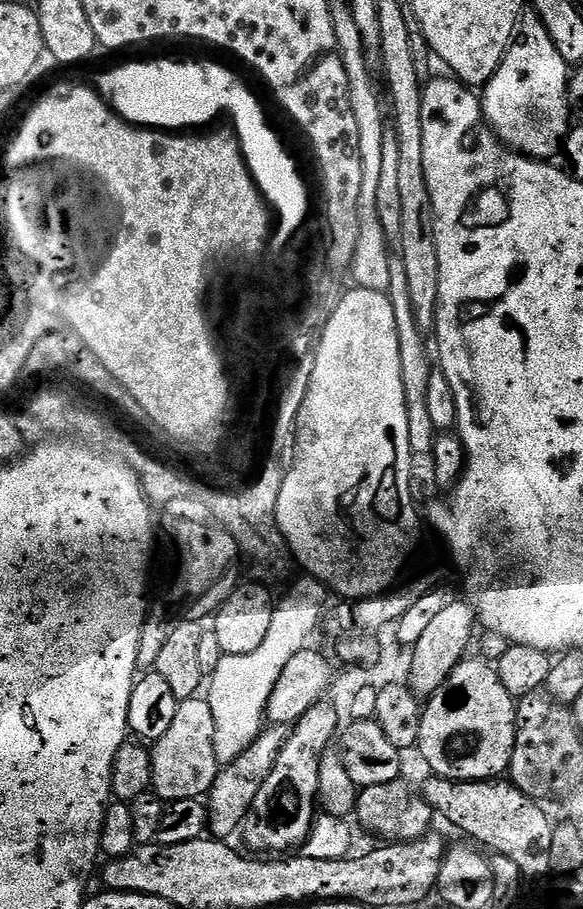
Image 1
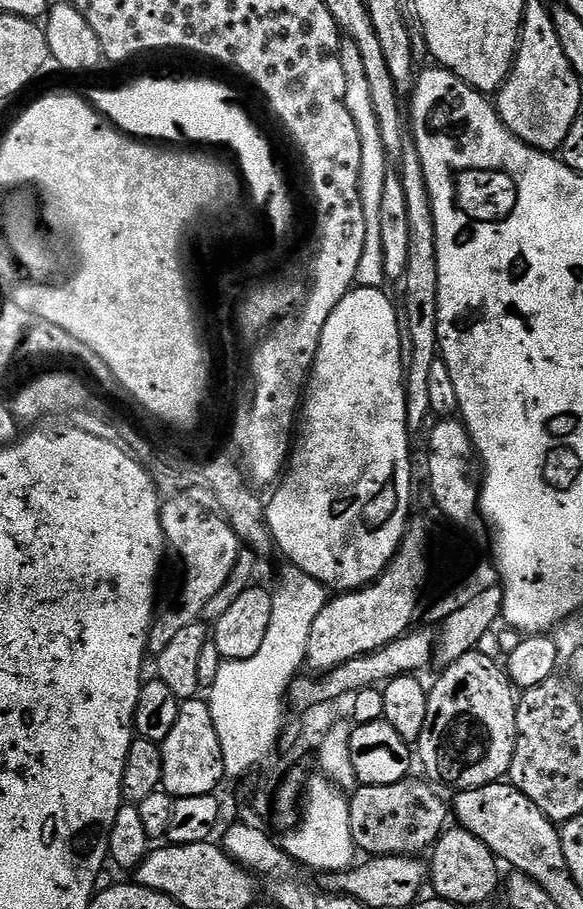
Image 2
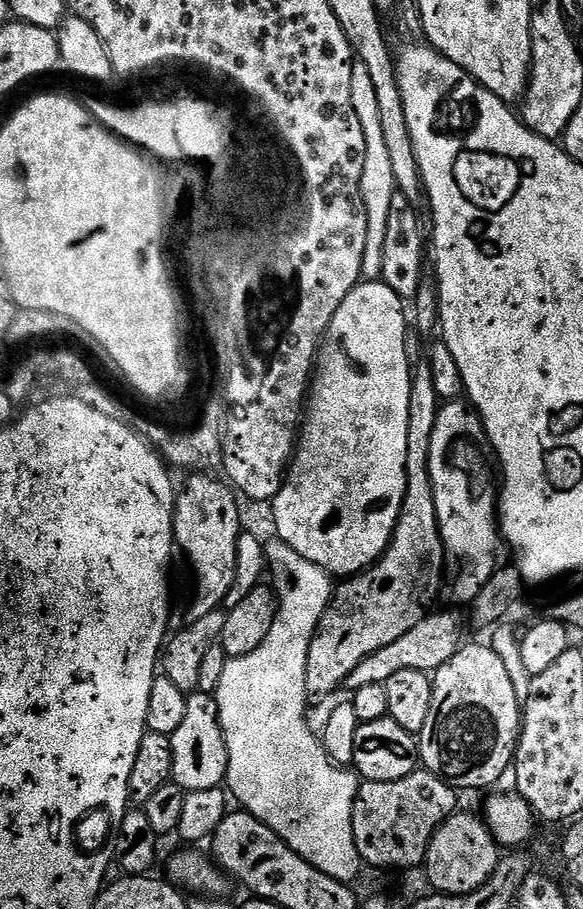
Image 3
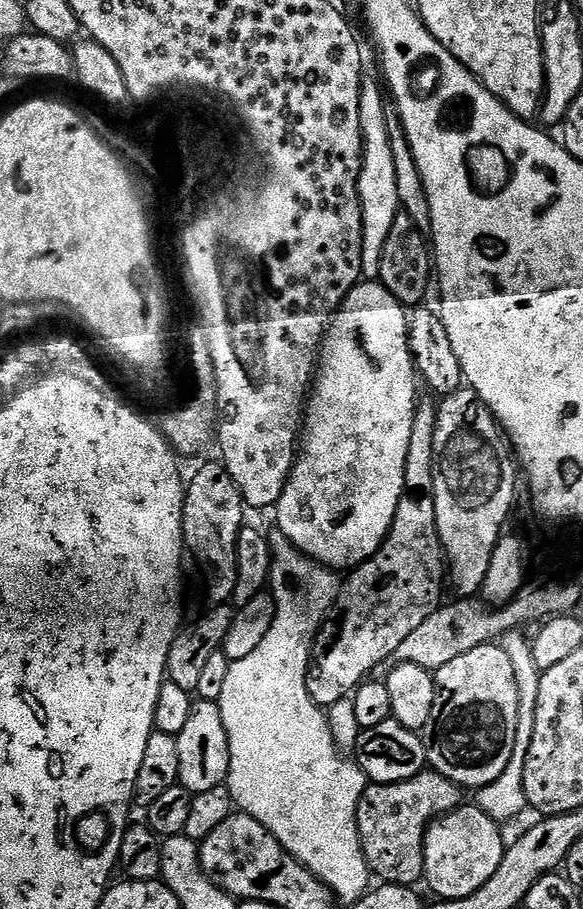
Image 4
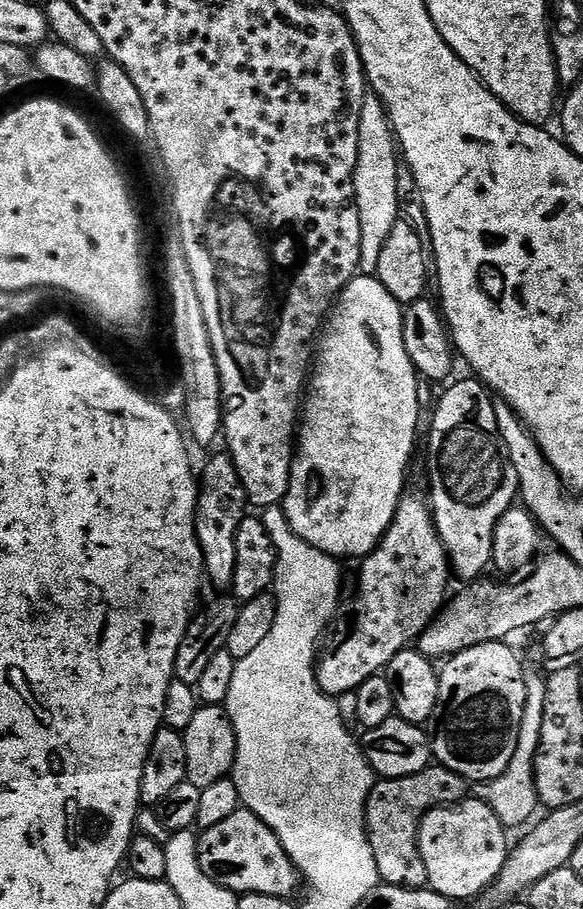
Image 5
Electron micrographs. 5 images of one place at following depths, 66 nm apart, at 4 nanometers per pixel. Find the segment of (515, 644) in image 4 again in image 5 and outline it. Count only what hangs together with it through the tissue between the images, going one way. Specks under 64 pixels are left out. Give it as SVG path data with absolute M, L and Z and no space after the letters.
M532 670L525 671L524 681L526 682L526 706L522 710L522 726L518 726L518 746L514 746L514 758L510 758L510 766L506 766L501 776L477 783L474 788L475 799L488 804L490 810L494 810L494 814L508 830L518 827L519 824L527 825L537 815L535 812L536 808L538 809L534 758L538 754L538 742L542 740L542 717L543 711L546 710L548 681L543 675L540 677Z

